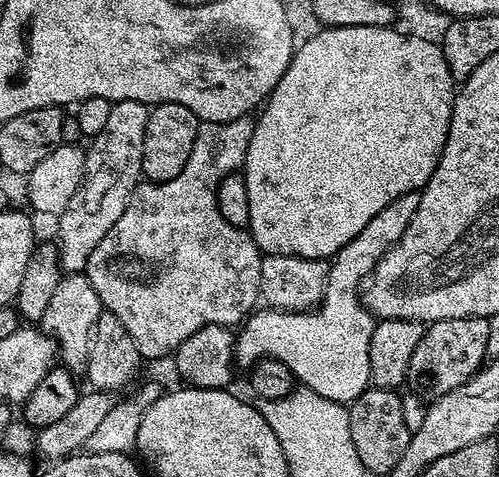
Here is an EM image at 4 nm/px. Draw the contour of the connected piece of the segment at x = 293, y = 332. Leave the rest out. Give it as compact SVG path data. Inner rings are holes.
M419 192L404 193L396 197L344 249L329 260L328 285L317 307L309 311L275 311L258 309L246 316L237 328L234 340L234 357L239 368L249 369L261 359L275 359L288 365L295 380L305 390L320 393L333 403L349 405L370 382L368 345L376 319L362 302L360 292L368 277L376 269L380 257L388 253L404 237L404 229L412 221L420 205Z

